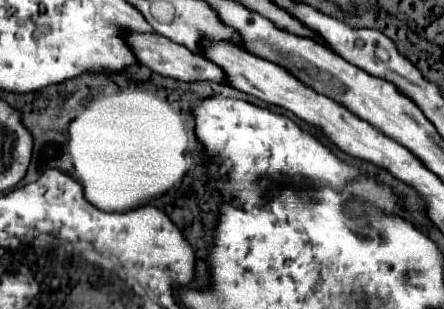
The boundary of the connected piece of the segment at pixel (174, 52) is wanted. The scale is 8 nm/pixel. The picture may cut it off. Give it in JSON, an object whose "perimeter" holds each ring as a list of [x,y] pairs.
{"perimeter":[[[131,31],[125,35],[125,41],[131,49],[131,53],[135,55],[135,59],[147,67],[151,67],[155,73],[163,75],[163,77],[173,77],[177,81],[201,81],[201,79],[209,79],[209,81],[219,81],[223,83],[223,75],[219,75],[219,67],[211,67],[211,63],[207,63],[207,59],[203,59],[201,55],[189,51],[187,47],[173,43],[171,39],[159,35],[159,33],[139,33],[139,31]]]}

